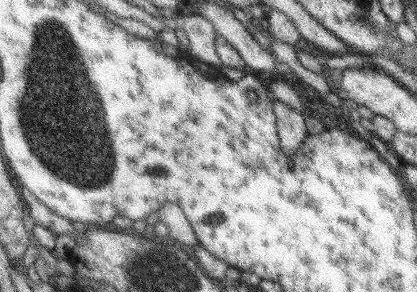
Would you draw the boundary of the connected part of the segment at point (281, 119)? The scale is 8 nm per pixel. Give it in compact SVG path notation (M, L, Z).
M273 101L272 111L274 112L276 134L281 152L287 158L298 155L299 148L308 136L305 130L305 117L297 110L291 110L276 101Z

